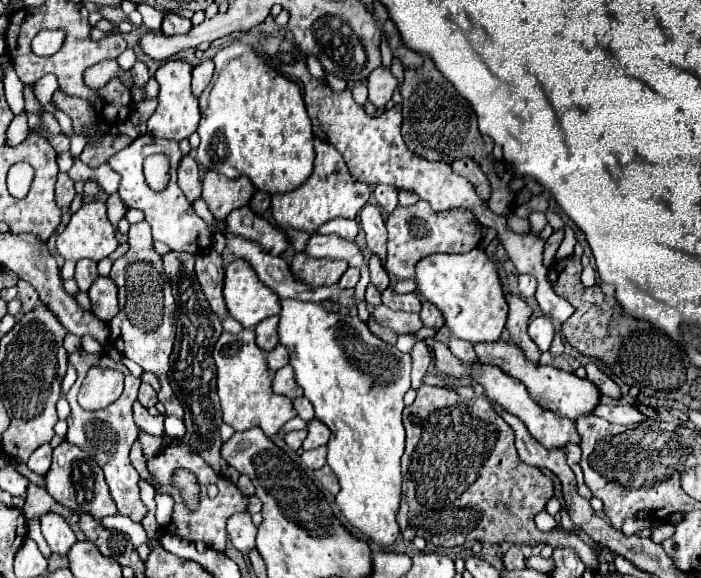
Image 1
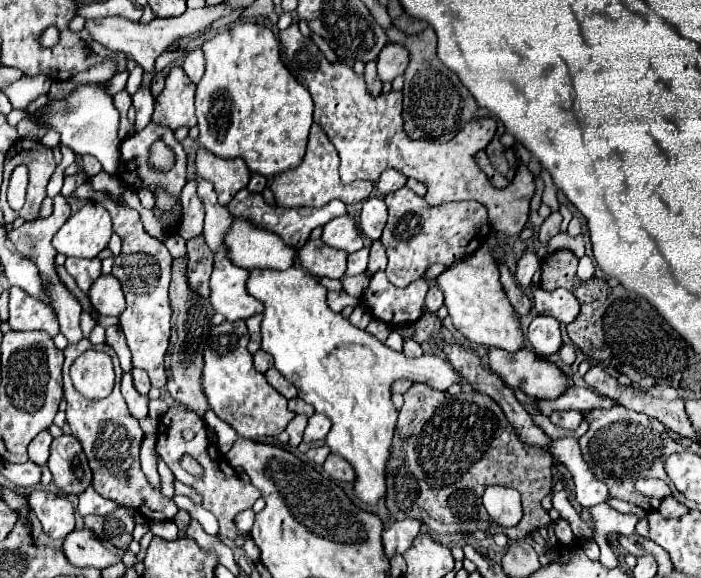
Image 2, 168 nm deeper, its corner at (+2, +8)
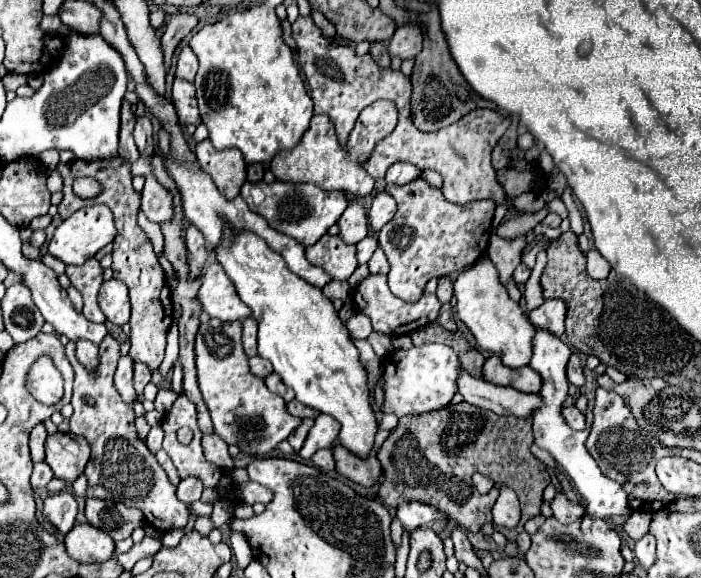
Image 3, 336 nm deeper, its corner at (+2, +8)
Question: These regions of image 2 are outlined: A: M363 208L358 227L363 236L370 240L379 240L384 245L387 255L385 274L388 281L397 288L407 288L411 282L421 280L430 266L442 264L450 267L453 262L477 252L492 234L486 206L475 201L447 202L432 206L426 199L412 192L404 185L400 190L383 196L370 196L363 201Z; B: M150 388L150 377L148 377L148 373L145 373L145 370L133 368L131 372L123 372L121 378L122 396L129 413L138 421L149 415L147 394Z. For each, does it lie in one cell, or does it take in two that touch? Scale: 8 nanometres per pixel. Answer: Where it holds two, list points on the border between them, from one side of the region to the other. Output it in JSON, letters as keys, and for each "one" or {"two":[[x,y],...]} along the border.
{"A":{"two":[[382,196],[388,214],[379,239]]},"B":{"two":[[131,372],[133,386],[142,395],[146,396]]}}

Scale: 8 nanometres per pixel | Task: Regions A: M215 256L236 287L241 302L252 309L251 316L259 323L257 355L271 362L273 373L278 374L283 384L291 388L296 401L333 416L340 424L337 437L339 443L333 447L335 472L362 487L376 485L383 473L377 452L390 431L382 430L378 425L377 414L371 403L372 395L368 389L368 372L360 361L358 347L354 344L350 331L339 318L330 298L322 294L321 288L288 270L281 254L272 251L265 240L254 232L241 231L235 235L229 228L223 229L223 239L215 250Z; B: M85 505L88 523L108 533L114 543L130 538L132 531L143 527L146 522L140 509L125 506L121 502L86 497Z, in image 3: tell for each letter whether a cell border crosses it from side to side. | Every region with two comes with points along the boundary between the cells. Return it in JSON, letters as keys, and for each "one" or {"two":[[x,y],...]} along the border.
{"A":{"two":[[379,428],[374,436],[373,449],[366,458],[360,458],[343,447],[339,442]]},"B":"one"}

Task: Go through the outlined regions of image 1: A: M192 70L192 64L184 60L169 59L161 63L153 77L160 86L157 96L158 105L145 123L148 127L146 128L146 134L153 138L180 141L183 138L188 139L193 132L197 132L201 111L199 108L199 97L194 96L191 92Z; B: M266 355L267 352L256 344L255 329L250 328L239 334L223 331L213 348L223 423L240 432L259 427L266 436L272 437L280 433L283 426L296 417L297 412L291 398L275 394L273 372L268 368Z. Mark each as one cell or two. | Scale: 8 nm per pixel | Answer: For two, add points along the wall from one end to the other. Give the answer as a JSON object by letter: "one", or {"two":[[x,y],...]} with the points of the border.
{"A":"one","B":"one"}

